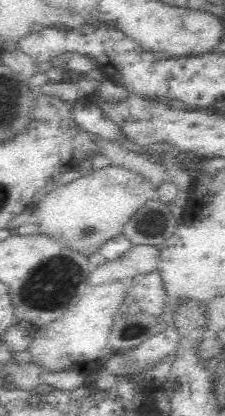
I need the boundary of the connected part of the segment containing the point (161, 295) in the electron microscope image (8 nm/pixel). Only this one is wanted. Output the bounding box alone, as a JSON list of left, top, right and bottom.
[130,271,169,318]

